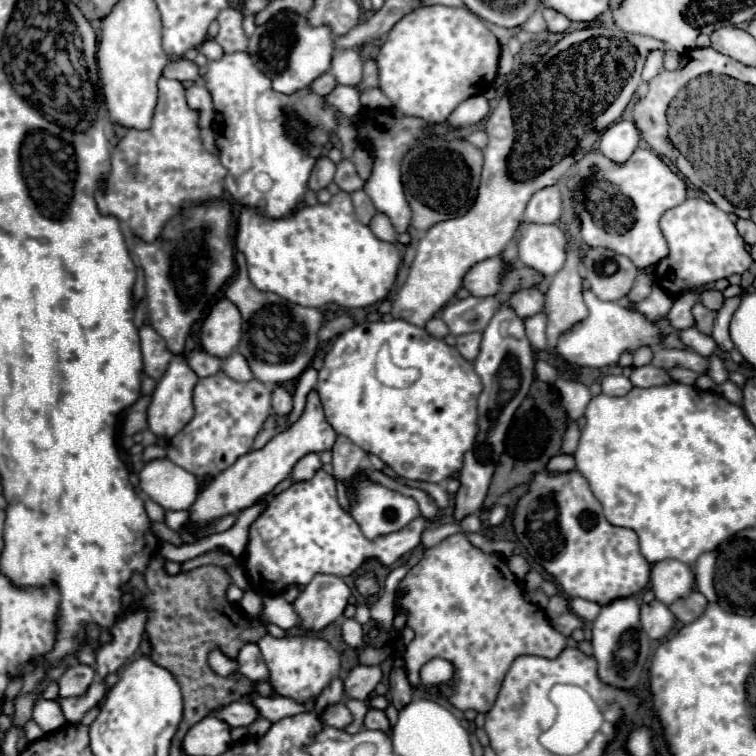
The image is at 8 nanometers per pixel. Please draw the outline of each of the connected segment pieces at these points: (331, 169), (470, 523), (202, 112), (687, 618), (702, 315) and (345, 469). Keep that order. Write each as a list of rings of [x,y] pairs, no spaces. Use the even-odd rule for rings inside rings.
[[[327,156],[319,158],[313,166],[311,176],[309,176],[309,188],[313,192],[319,192],[321,188],[327,188],[327,184],[333,182],[333,174],[335,174],[335,164]]]
[[[471,514],[471,516],[463,518],[463,522],[461,522],[461,530],[463,530],[465,534],[479,532],[479,530],[481,530],[481,518],[479,518],[477,514]]]
[[[193,84],[187,88],[187,104],[199,112],[201,122],[211,122],[213,120],[213,102],[211,94],[205,86]]]
[[[693,590],[687,598],[683,600],[677,600],[669,606],[669,610],[675,614],[675,618],[683,624],[699,618],[703,614],[703,608],[707,606],[707,598],[699,592],[699,590]]]
[[[695,304],[693,308],[693,316],[697,320],[697,328],[705,334],[711,334],[711,310],[707,310],[703,304]]]
[[[339,436],[331,452],[333,452],[333,476],[337,480],[351,480],[353,476],[359,474],[365,462],[365,452],[359,446],[355,446],[345,436]]]

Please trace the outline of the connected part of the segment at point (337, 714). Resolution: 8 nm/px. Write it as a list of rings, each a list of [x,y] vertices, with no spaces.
[[[337,702],[337,704],[331,704],[327,706],[323,712],[321,712],[321,720],[325,726],[333,726],[333,728],[345,728],[351,724],[353,716],[351,712],[347,710],[347,706],[343,702]]]

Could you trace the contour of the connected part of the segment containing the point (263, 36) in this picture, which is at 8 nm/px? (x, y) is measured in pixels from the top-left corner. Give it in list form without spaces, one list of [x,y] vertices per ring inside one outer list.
[[[279,12],[267,24],[257,26],[249,38],[247,54],[253,58],[255,66],[271,80],[273,88],[281,94],[293,94],[307,88],[315,78],[325,74],[331,66],[333,42],[329,28],[311,28],[305,16],[293,12]]]

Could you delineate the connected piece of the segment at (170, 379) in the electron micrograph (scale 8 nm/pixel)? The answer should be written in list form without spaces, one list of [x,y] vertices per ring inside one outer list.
[[[173,356],[163,378],[159,380],[153,396],[151,396],[151,404],[147,410],[147,422],[149,422],[149,430],[155,436],[165,436],[165,438],[173,438],[193,416],[193,388],[197,384],[197,374],[189,368],[189,364],[181,358],[181,356]]]

